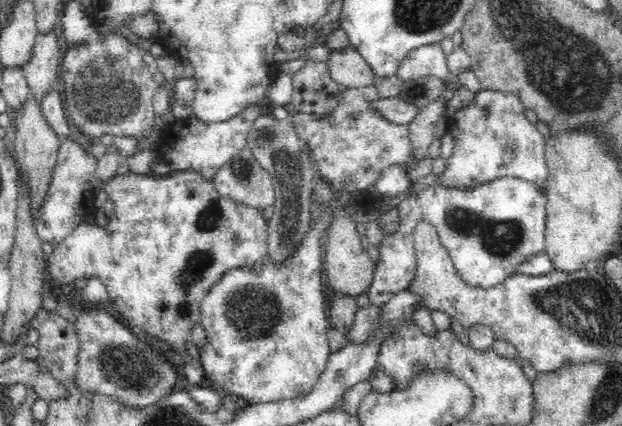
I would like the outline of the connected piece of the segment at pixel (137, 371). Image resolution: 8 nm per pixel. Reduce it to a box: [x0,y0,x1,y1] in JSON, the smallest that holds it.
[72,312,177,408]

